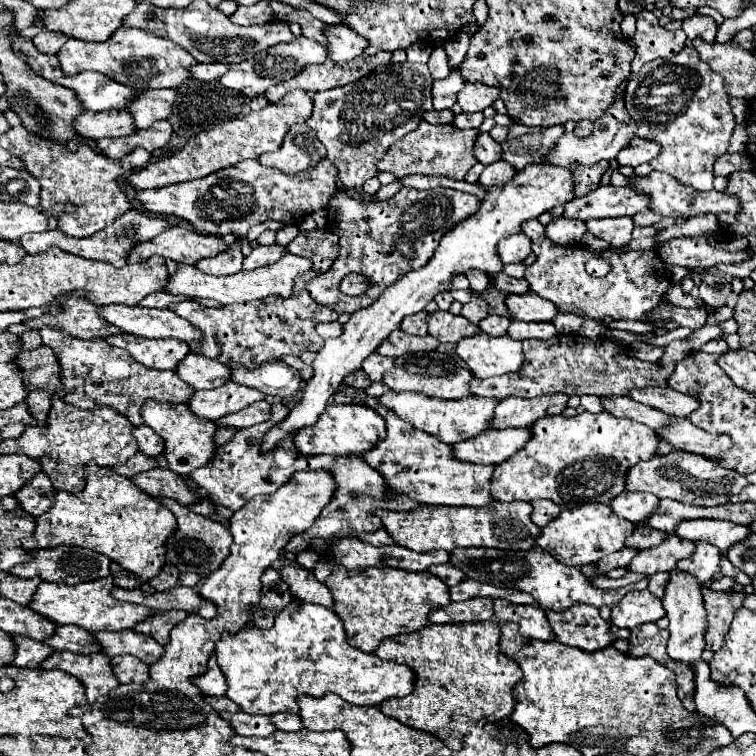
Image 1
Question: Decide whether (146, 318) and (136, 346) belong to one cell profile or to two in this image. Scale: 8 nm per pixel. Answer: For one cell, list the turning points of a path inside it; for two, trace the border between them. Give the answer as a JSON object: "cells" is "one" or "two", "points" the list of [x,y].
{"cells":"two","points":[[121,332],[131,333],[132,335],[147,337],[150,339],[174,338],[180,341],[185,341],[187,344],[190,344]]}

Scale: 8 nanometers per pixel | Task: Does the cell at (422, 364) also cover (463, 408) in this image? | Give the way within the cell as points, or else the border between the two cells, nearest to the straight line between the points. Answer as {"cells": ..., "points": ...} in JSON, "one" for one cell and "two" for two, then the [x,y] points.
{"cells":"two","points":[[390,390],[397,392],[413,391],[414,393],[429,395],[430,397],[449,400],[464,399],[464,397],[470,396]]}

